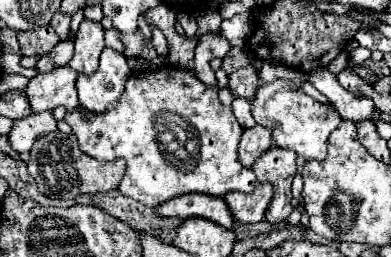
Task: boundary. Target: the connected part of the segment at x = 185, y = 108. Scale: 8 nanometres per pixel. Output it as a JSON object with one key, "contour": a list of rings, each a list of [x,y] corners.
{"contour":[[[171,65],[135,72],[128,78],[122,96],[104,112],[94,114],[78,106],[74,110],[68,110],[64,120],[72,126],[72,132],[78,138],[78,146],[84,154],[102,162],[118,158],[126,160],[126,174],[118,190],[122,192],[122,196],[128,196],[144,206],[158,206],[170,198],[190,192],[222,198],[232,190],[252,192],[256,186],[254,172],[238,162],[238,142],[244,128],[238,124],[232,108],[220,104],[218,90],[206,86],[194,72]]]}

